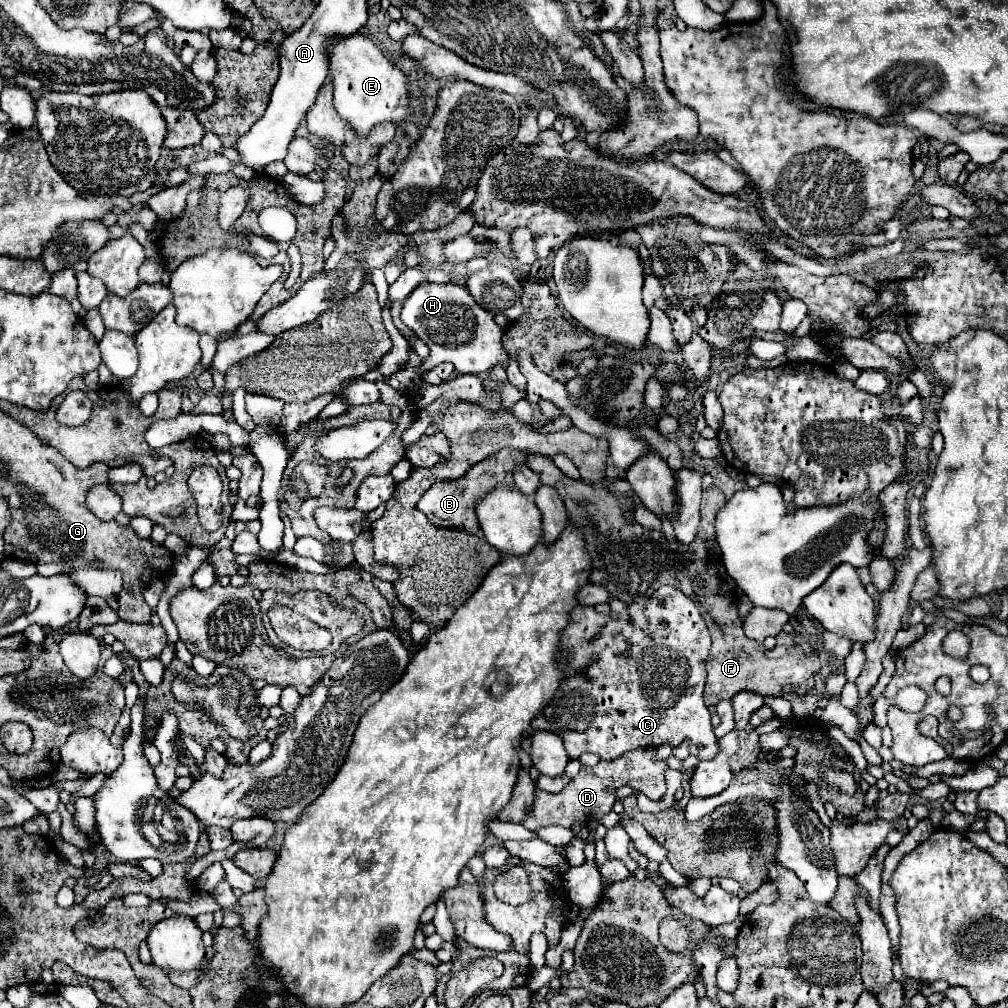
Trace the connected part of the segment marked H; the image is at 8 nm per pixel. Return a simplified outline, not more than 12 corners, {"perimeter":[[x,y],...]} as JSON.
{"perimeter":[[420,284],[402,322],[422,364],[508,366],[502,328],[460,284]]}

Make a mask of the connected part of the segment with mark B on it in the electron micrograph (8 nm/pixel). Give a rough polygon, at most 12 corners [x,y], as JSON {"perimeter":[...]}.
{"perimeter":[[516,448],[474,464],[460,480],[434,484],[418,508],[436,526],[480,534],[472,504],[496,484],[514,486]]}

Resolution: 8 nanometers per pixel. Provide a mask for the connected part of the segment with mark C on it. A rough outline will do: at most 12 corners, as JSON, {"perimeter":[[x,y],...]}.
{"perimeter":[[674,586],[650,624],[576,606],[544,716],[570,758],[712,760],[710,632]]}

